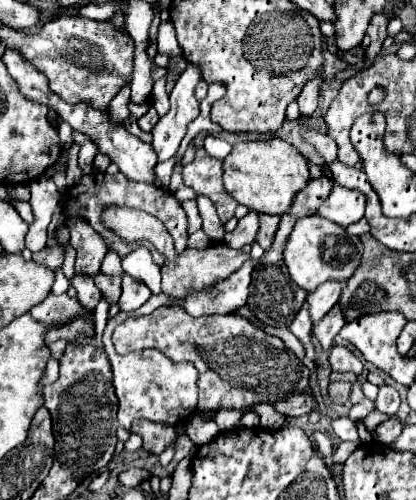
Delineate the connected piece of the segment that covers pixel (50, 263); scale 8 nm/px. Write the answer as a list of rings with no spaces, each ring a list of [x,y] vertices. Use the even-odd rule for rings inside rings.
[[[61,244],[59,248],[45,248],[37,254],[33,254],[35,260],[41,260],[41,264],[45,264],[47,268],[59,268],[63,264],[63,254],[65,254],[65,246]]]

